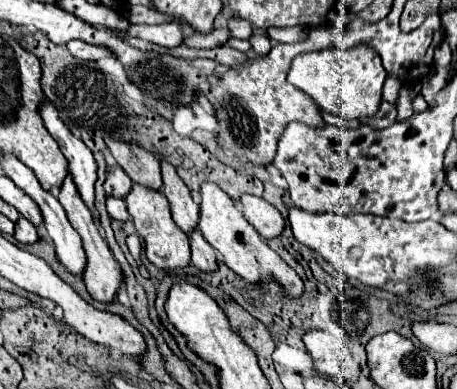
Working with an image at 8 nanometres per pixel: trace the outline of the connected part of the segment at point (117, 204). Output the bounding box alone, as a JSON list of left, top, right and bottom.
[107,199,125,221]

